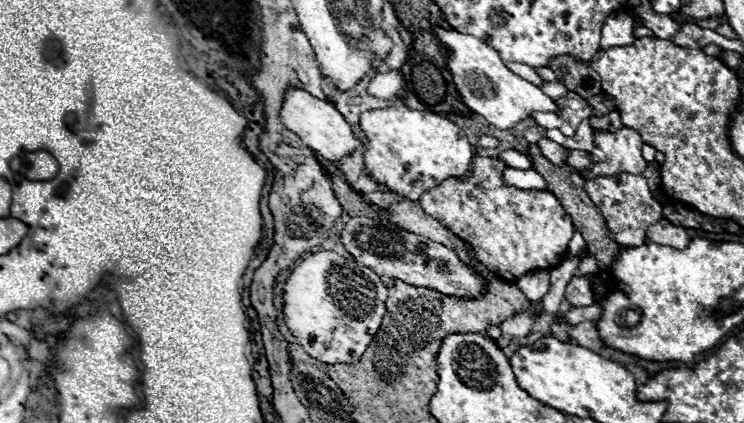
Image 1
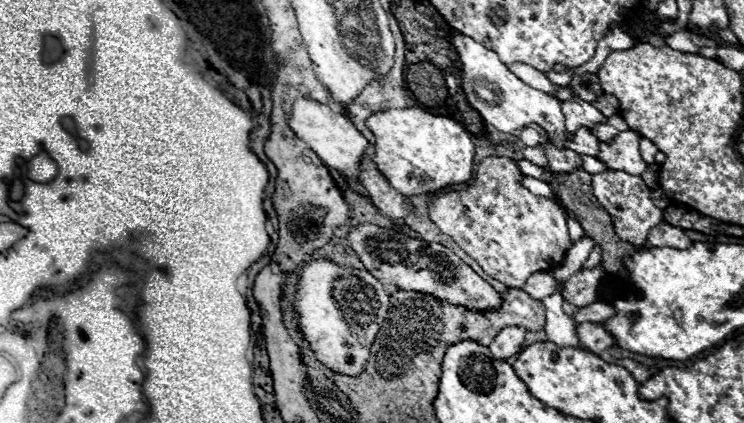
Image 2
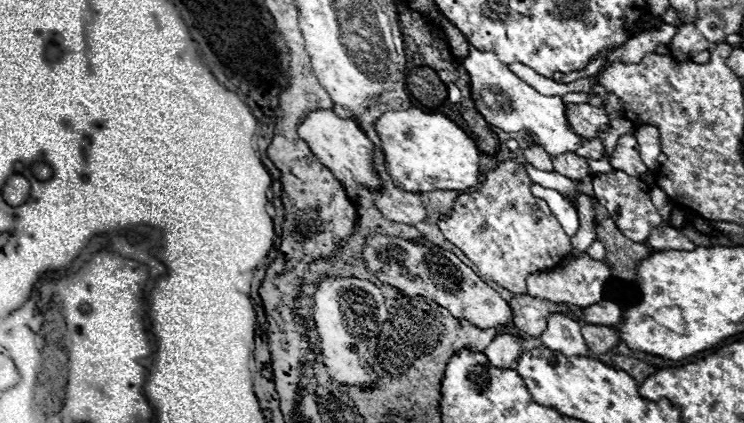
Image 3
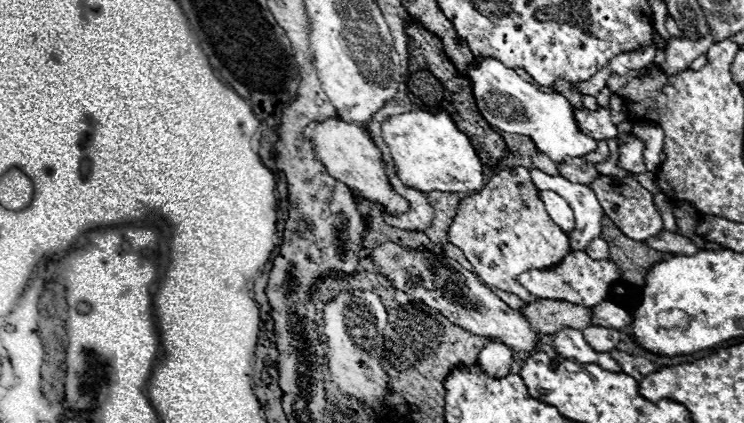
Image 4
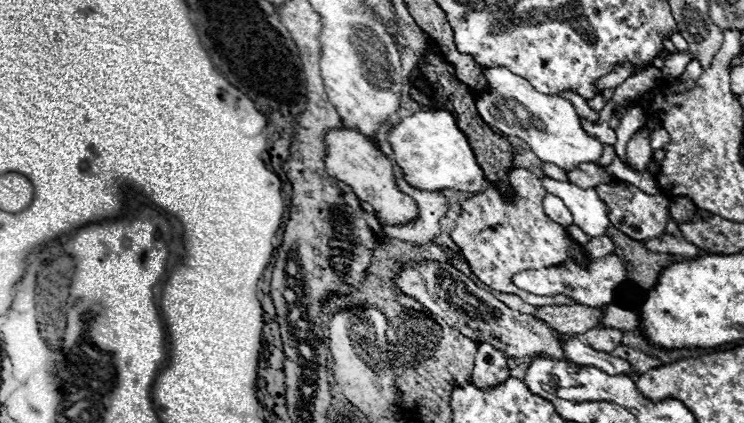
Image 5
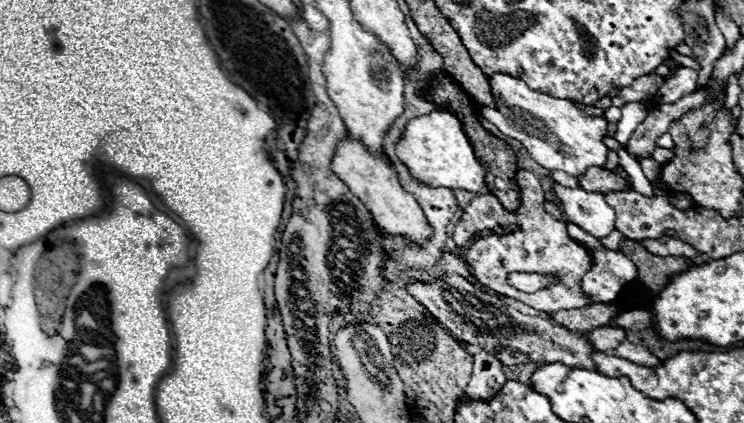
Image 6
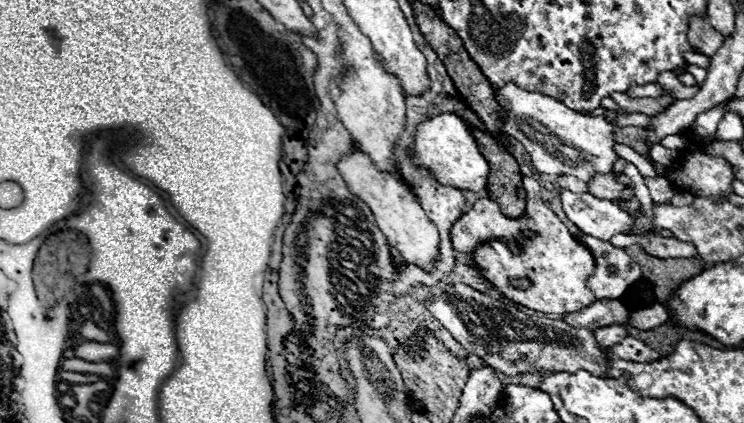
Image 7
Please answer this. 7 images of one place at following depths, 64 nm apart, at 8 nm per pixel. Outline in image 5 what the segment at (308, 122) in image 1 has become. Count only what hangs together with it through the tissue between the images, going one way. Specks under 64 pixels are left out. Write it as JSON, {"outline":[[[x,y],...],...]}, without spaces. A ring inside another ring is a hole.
{"outline":[[[340,126],[324,132],[322,142],[326,144],[326,172],[330,172],[330,176],[334,176],[336,180],[348,184],[360,200],[368,202],[378,212],[382,224],[404,224],[418,216],[416,202],[398,190],[390,160],[374,146],[370,138],[366,138],[358,130]]]}

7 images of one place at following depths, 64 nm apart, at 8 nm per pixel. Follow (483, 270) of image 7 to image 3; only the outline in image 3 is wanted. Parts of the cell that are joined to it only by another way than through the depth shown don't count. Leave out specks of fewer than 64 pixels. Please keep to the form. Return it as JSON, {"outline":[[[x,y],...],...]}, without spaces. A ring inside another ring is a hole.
{"outline":[[[514,160],[490,168],[474,190],[458,194],[452,210],[438,222],[438,228],[472,262],[474,254],[478,256],[480,252],[478,248],[488,248],[486,252],[490,252],[488,260],[482,258],[482,262],[504,262],[500,274],[492,278],[500,280],[496,284],[508,288],[512,294],[526,294],[526,276],[540,268],[556,268],[572,248],[570,236],[566,236],[548,204],[532,196],[524,166]]]}

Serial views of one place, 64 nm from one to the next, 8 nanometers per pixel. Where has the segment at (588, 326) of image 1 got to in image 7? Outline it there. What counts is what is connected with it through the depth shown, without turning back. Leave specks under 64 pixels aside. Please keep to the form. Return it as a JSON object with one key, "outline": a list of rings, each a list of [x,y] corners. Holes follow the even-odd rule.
{"outline":[[[604,326],[604,328],[598,328],[594,330],[594,338],[598,340],[598,346],[600,348],[606,348],[610,350],[614,344],[618,344],[618,340],[624,340],[628,336],[626,328],[624,326]]]}

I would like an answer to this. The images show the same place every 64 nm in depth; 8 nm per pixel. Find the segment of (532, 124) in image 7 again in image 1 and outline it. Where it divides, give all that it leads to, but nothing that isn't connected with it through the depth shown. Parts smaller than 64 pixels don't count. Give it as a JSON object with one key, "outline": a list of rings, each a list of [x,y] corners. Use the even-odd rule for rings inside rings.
{"outline":[[[434,26],[432,32],[442,48],[446,48],[446,70],[452,74],[454,88],[460,94],[462,102],[492,122],[496,128],[510,130],[516,122],[528,118],[530,112],[558,112],[558,106],[552,98],[548,98],[538,86],[508,70],[498,52],[488,44],[470,34],[446,30],[442,26]]]}

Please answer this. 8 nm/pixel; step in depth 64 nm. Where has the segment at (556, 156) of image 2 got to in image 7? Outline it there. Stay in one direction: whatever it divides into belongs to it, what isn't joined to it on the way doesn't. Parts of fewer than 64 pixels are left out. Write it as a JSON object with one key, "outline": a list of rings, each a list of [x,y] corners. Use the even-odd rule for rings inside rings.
{"outline":[[[594,174],[592,180],[588,180],[588,192],[604,198],[604,200],[616,200],[616,198],[630,198],[634,196],[634,188],[630,178],[624,174]]]}

